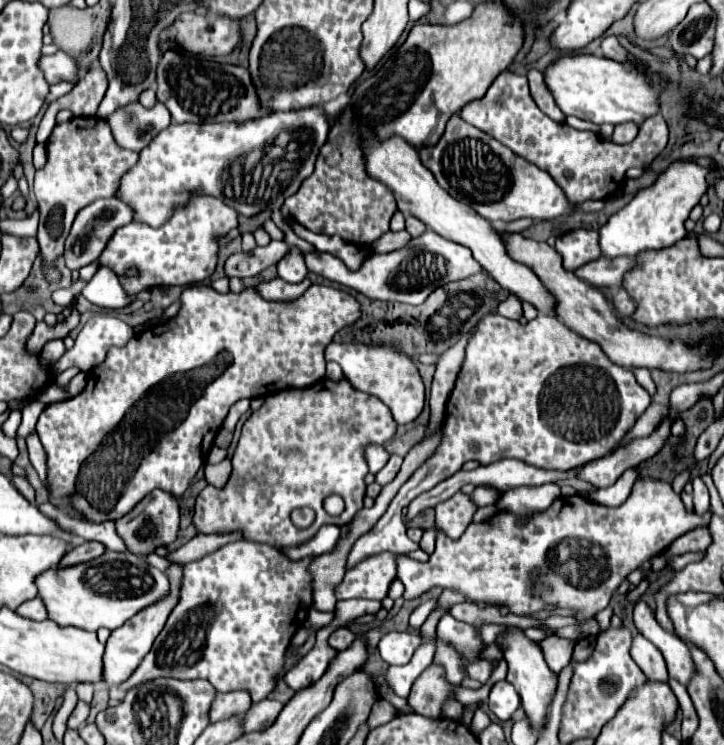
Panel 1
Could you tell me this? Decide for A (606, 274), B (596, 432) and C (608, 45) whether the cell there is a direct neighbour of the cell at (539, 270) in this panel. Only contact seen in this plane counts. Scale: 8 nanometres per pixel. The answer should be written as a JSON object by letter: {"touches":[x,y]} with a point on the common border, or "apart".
{"A":{"touches":[585,281]},"B":{"touches":[592,341]},"C":"apart"}

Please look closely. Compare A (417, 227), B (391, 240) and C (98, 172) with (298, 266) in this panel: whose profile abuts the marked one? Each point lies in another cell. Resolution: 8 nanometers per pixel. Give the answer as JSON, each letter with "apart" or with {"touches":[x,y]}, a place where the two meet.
{"A":"apart","B":"apart","C":"apart"}

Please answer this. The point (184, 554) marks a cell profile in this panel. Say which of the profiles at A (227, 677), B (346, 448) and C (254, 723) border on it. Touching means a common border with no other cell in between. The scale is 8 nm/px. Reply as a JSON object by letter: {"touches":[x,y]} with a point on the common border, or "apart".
{"A":{"touches":[212,552]},"B":{"touches":[222,533]},"C":"apart"}

